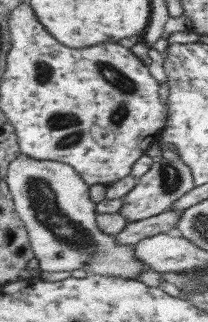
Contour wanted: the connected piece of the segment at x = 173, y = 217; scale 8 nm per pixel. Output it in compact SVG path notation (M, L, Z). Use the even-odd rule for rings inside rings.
M170 210L158 216L150 217L144 220L130 222L120 234L116 234L118 243L136 245L140 240L146 240L156 234L170 232L172 228L178 226L180 214L185 210Z

